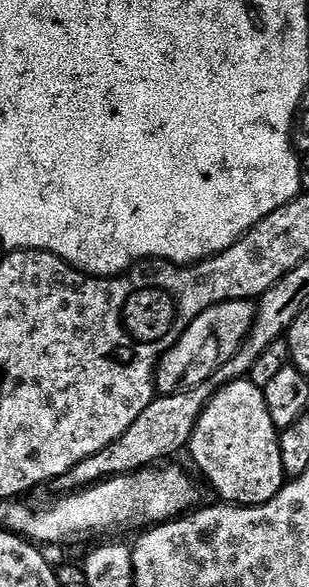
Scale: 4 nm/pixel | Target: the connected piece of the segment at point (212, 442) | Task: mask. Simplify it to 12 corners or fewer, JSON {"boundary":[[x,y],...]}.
{"boundary":[[227,382],[186,450],[225,503],[286,483],[263,389]]}

